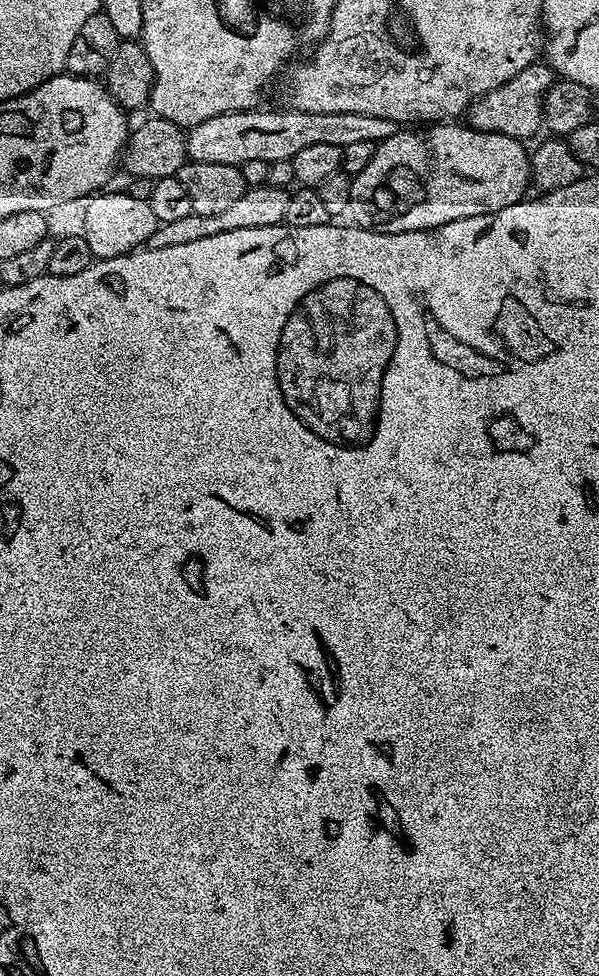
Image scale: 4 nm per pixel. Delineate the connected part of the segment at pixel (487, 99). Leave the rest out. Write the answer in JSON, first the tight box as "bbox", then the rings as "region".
{"bbox":[466,63,554,142],"region":[[[547,63],[531,64],[526,70],[514,74],[510,82],[502,82],[502,86],[475,100],[468,107],[466,123],[468,127],[483,132],[497,132],[521,142],[528,142],[536,131],[541,131],[544,123],[544,95],[548,93],[553,82],[554,73]]]}

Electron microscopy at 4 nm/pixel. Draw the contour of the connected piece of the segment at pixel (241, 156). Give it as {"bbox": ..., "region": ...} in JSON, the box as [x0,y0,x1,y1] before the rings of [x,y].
{"bbox":[186,106,398,166],"region":[[[291,106],[283,107],[273,112],[227,112],[218,114],[218,118],[206,118],[206,122],[198,122],[198,126],[186,132],[188,160],[218,162],[218,166],[239,166],[259,160],[273,164],[275,160],[291,160],[298,150],[306,150],[306,146],[338,146],[344,149],[354,142],[370,142],[375,146],[398,130],[393,120],[374,118],[374,114],[310,114]]]}

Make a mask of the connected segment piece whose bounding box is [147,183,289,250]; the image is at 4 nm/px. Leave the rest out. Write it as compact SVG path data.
M268 183L260 185L259 188L245 187L242 198L229 206L222 214L198 214L191 212L186 218L175 222L160 224L150 234L147 247L154 250L162 250L162 246L186 246L186 242L199 242L202 238L211 238L213 234L222 234L230 230L254 230L258 226L274 226L284 223L286 214L286 202L289 193L283 188L275 188Z

